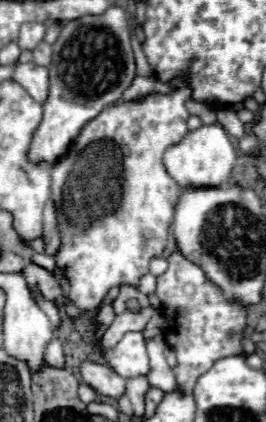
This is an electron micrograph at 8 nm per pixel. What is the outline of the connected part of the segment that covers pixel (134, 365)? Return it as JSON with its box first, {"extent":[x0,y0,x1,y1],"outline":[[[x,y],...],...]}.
{"extent":[102,333,148,377],"outline":[[[126,333],[122,341],[102,351],[106,363],[120,375],[120,377],[138,377],[148,373],[148,353],[144,345],[142,333]]]}

